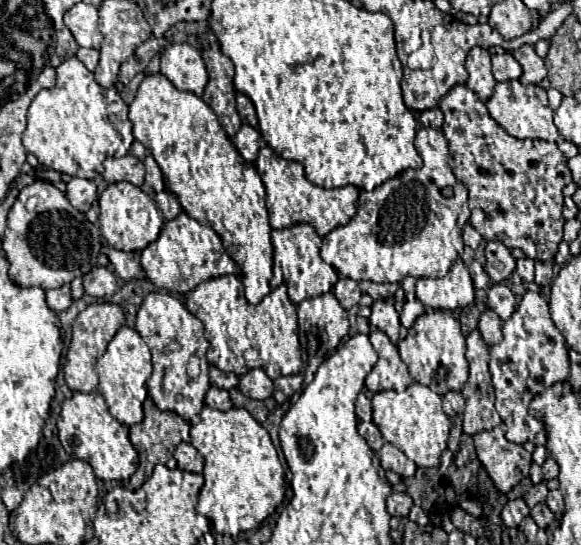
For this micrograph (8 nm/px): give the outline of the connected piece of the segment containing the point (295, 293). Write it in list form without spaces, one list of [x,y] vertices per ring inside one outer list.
[[[296,224],[292,228],[272,230],[272,246],[274,246],[274,280],[272,282],[280,284],[280,274],[282,274],[288,286],[288,296],[294,304],[300,304],[306,298],[326,294],[338,282],[338,272],[330,264],[324,264],[324,260],[320,258],[322,238],[316,234],[314,226]]]

